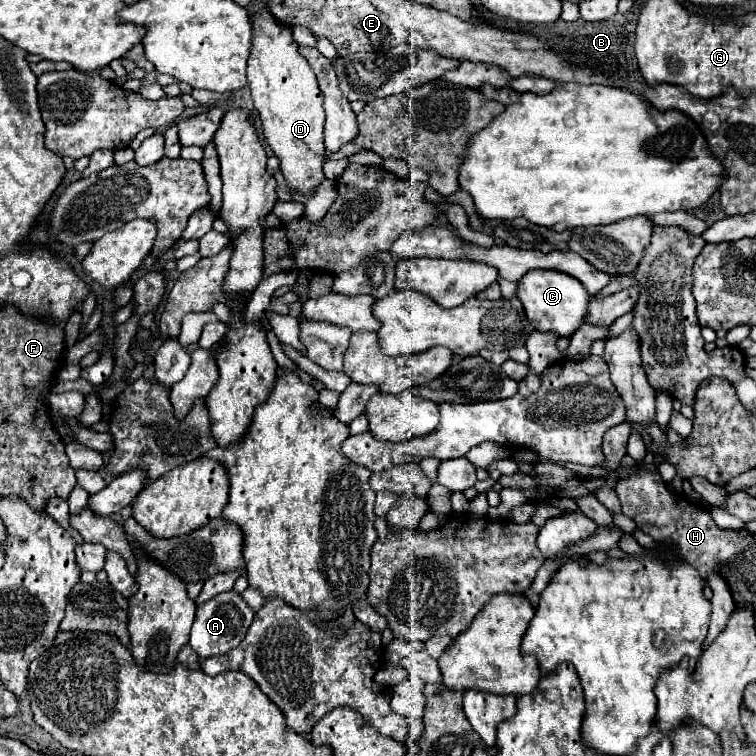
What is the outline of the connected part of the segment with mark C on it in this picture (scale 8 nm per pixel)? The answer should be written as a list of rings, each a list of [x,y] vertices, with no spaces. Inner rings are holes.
[[[533,270],[519,280],[517,298],[521,300],[527,320],[539,332],[555,332],[559,336],[571,336],[587,320],[591,296],[585,286],[569,274],[557,270]]]

